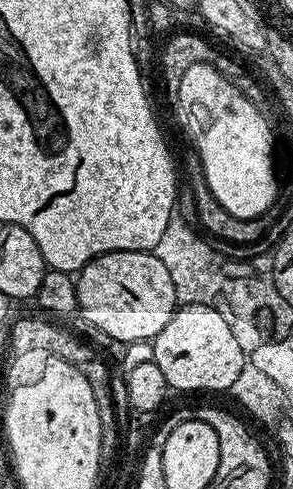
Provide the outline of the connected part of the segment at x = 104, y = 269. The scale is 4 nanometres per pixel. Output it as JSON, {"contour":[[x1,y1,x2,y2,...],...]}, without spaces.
{"contour":[[110,251,90,259,78,272,75,279,78,314,83,314,99,331,104,331,111,339,119,343,139,343,142,339,154,340,157,333,169,323,169,317,177,309,177,300,173,281,169,278,169,269,161,265,161,261,150,251]]}

